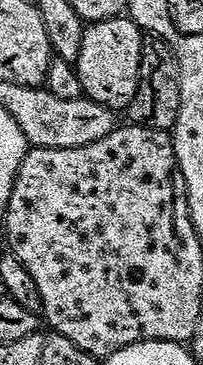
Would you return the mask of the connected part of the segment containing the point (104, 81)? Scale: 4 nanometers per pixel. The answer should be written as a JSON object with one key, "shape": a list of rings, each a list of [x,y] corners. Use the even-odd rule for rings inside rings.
{"shape":[[[129,17],[92,23],[83,32],[81,53],[73,65],[86,98],[116,113],[126,112],[137,97],[145,35]]]}

